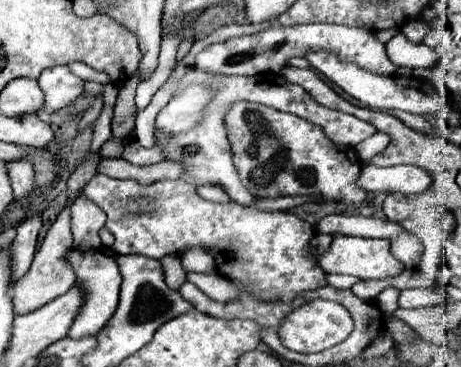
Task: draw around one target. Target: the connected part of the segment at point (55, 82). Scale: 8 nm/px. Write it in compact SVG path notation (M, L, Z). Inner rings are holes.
M65 65L45 69L37 79L37 83L45 95L41 107L43 113L53 113L57 109L63 109L83 93L83 79L75 77Z

